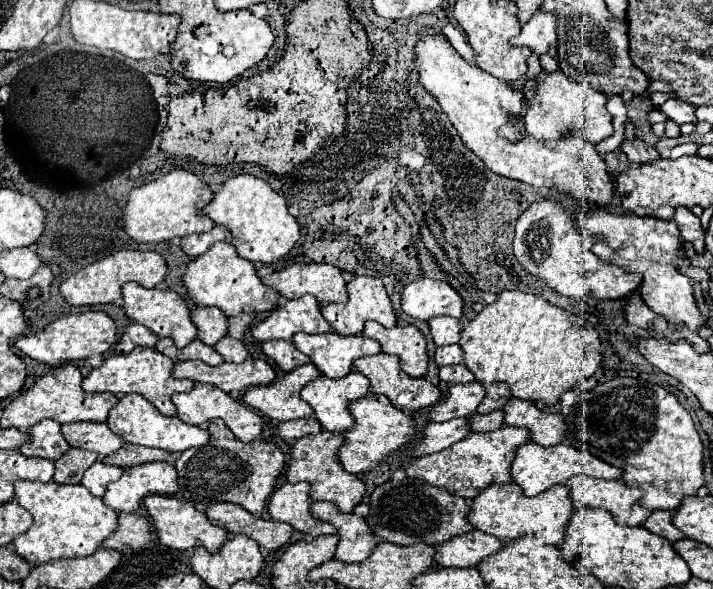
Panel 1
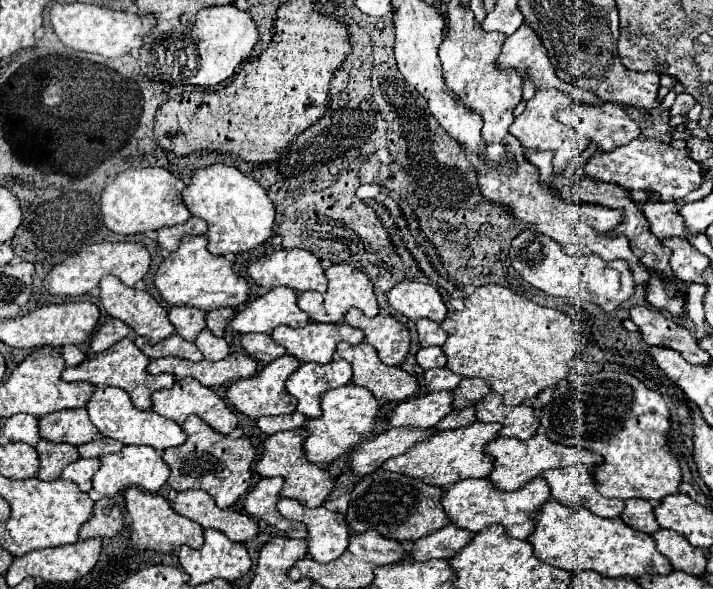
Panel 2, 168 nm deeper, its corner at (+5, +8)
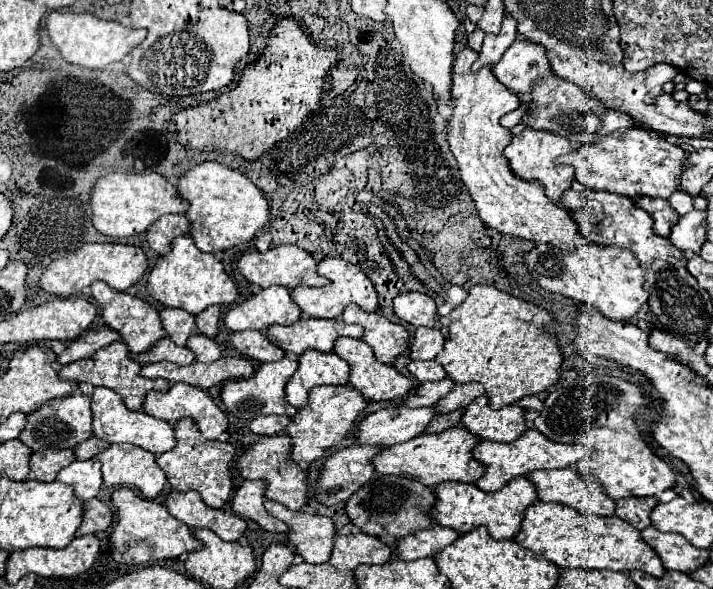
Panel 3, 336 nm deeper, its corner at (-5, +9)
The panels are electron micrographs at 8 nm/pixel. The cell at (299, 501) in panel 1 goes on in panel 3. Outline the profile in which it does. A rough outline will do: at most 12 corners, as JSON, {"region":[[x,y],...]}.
{"region":[[243,481],[231,499],[235,515],[265,531],[287,533],[267,515],[263,483]]}

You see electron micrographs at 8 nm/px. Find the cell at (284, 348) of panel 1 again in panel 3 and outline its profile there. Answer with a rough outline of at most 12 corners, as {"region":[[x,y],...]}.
{"region":[[261,331],[233,333],[231,345],[257,363],[285,353]]}

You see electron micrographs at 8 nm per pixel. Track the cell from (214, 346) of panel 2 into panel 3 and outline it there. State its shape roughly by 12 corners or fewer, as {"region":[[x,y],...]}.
{"region":[[201,333],[187,339],[195,361],[213,363],[221,357],[219,345]]}

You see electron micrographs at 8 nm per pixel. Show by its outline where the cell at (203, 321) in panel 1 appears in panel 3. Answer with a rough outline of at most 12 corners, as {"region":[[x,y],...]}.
{"region":[[161,309],[167,337],[183,347],[195,331],[195,317],[183,309]]}

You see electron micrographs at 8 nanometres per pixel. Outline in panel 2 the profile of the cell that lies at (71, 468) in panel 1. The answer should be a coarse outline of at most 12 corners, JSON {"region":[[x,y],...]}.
{"region":[[41,440],[41,480],[57,480],[65,466],[79,458],[73,444]]}

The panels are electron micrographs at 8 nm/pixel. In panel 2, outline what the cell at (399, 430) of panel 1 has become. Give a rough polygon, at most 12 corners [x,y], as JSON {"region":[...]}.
{"region":[[347,384],[321,396],[305,454],[331,464],[377,434],[373,392]]}

